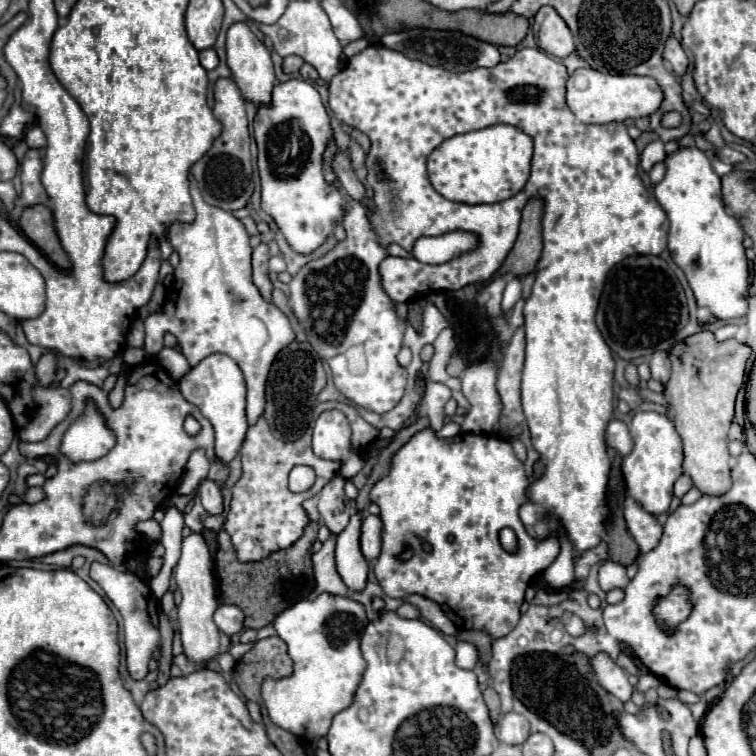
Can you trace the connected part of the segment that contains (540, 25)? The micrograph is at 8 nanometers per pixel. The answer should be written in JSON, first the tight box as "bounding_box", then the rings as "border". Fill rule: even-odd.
{"bounding_box":[534,6,574,58],"border":[[[542,6],[534,16],[534,38],[544,52],[564,58],[574,52],[574,40],[566,22],[552,6]]]}

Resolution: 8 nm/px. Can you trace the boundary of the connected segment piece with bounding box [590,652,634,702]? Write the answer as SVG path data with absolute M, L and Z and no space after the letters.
M598 652L596 656L592 656L590 666L602 688L606 688L610 694L614 694L622 702L630 700L634 688L628 682L628 674L606 652Z

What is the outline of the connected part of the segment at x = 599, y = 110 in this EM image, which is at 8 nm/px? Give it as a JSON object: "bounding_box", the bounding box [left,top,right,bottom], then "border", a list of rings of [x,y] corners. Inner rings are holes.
{"bounding_box":[566,68,664,124],"border":[[[592,68],[576,70],[566,84],[566,104],[574,116],[586,124],[608,124],[636,120],[652,116],[664,100],[658,82],[650,76],[630,76],[630,74],[602,74]]]}

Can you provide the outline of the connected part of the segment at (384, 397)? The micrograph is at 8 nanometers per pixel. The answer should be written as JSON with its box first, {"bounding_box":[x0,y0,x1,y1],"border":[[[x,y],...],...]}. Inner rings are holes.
{"bounding_box":[278,200,472,414],"border":[[[350,200],[342,220],[346,238],[322,258],[310,260],[298,274],[286,276],[286,272],[282,272],[278,278],[290,286],[292,310],[304,326],[312,348],[330,364],[336,388],[354,406],[384,414],[390,412],[404,396],[406,368],[398,364],[396,356],[402,348],[406,322],[398,318],[394,304],[380,288],[378,262],[390,252],[394,256],[410,254],[420,262],[442,264],[444,260],[452,260],[452,256],[464,252],[464,248],[472,248],[472,236],[464,236],[464,232],[450,232],[448,236],[418,238],[410,252],[398,244],[390,244],[390,248],[384,250],[372,232],[366,214],[368,210],[362,202]],[[354,348],[360,348],[360,354],[350,352]]]}

